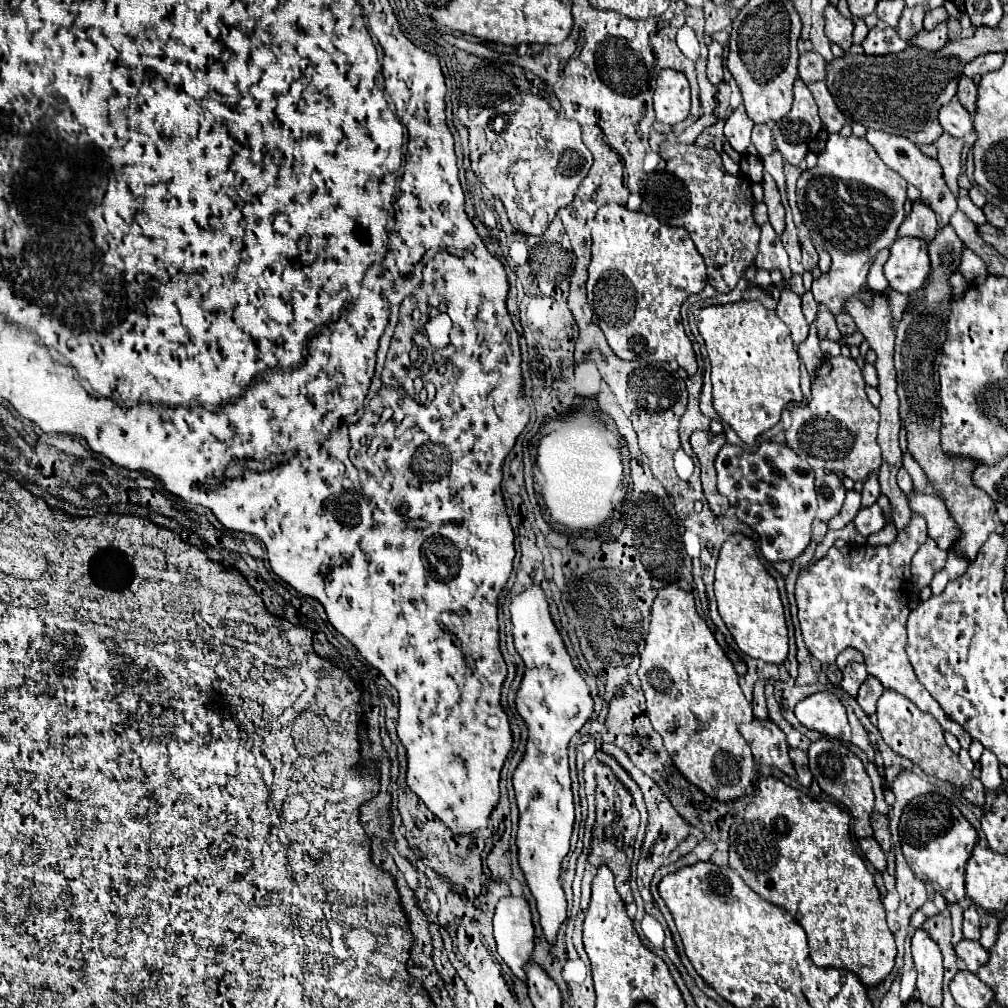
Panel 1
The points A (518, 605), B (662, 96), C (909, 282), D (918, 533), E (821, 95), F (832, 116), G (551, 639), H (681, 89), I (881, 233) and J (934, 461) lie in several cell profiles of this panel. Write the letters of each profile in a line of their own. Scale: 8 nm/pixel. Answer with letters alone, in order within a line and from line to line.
A G
B H
C
D
E F
I
J

